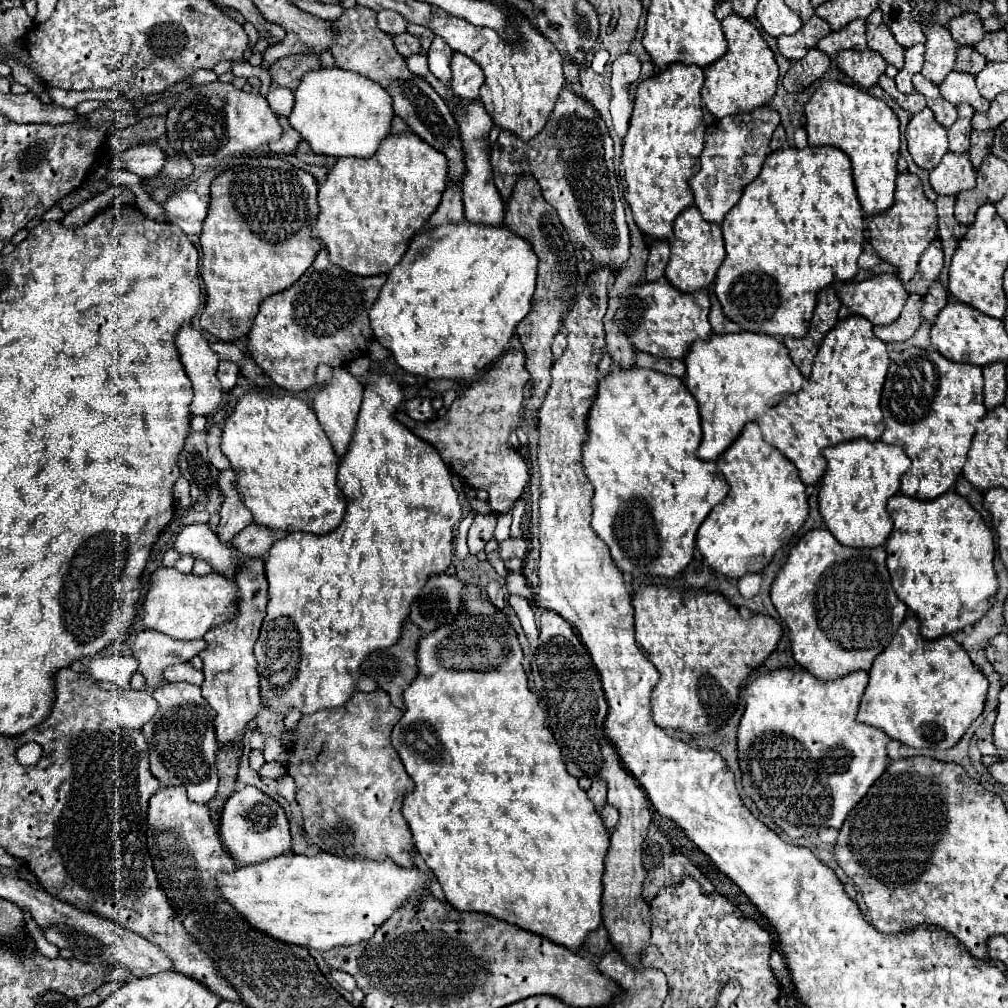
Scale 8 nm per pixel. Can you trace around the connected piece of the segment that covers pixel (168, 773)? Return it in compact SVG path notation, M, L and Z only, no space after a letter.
M167 683L153 691L153 699L159 703L159 711L141 729L149 743L151 773L163 787L183 785L189 801L207 803L217 791L217 739L213 729L213 709L201 697L201 689L189 683Z

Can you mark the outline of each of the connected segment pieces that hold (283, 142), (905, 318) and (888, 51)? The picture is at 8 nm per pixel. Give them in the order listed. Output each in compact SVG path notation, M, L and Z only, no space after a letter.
M279 117L279 123L281 123L281 127L283 127L283 135L281 135L281 139L279 141L271 141L269 143L269 149L273 151L273 153L293 153L295 151L295 147L297 147L297 143L301 141L301 135L289 125L289 121L287 121L287 117Z
M909 295L903 313L899 315L897 321L889 323L889 325L877 325L873 331L875 335L885 341L885 343L899 343L899 341L907 341L909 337L913 337L913 333L919 329L921 325L921 311L923 307L923 297L921 295Z
M875 9L867 17L867 45L869 45L869 49L881 53L887 63L895 65L897 69L903 67L903 53L905 53L905 49L895 41L893 33L883 23L881 9Z

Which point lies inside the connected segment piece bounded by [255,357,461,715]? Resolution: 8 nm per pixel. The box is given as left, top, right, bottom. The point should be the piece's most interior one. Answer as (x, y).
(336, 597)

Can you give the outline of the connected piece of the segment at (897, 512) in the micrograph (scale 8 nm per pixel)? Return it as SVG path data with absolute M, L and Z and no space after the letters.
M947 491L931 501L917 501L901 493L893 495L887 503L887 511L893 519L891 537L885 543L887 567L897 597L915 613L921 621L921 635L925 639L937 639L961 631L973 625L989 607L997 593L997 577L993 571L995 541L991 529L983 523L981 515L955 491Z

